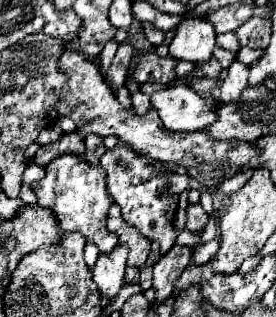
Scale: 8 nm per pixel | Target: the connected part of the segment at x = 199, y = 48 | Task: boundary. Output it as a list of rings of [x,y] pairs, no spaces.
[[[184,17],[176,26],[169,56],[190,63],[208,63],[216,45],[216,31],[204,17]]]

